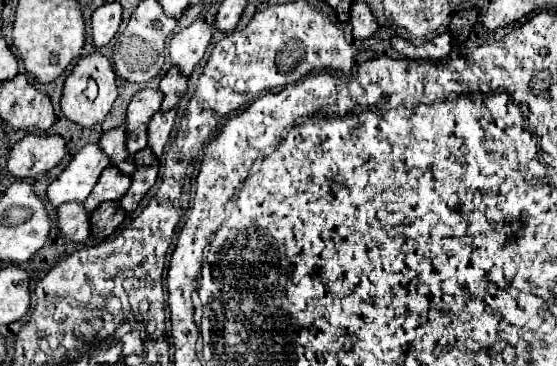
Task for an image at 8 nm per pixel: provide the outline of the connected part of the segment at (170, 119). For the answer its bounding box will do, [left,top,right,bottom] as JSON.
[148,110,176,158]

